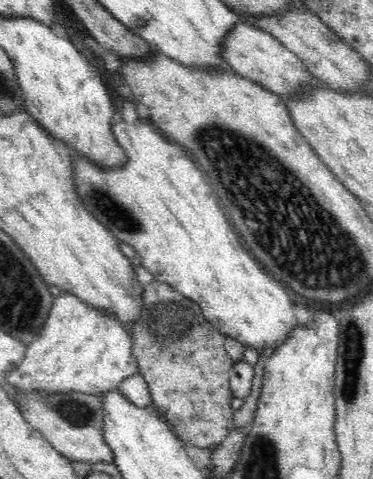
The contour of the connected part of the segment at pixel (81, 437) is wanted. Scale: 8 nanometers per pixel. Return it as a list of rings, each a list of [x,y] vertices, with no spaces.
[[[16,392],[15,404],[30,426],[40,431],[50,444],[71,461],[113,462],[113,452],[103,435],[103,408],[98,395],[80,392]]]

